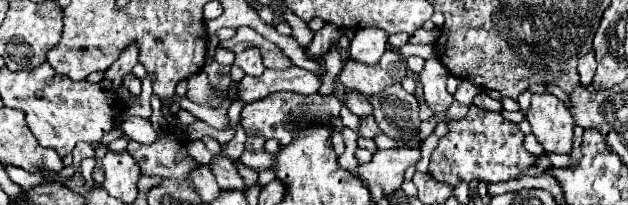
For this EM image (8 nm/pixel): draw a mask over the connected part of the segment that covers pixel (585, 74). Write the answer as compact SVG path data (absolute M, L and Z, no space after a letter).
M591 50L587 56L583 56L583 58L579 60L579 66L577 66L579 82L581 82L583 86L591 86L593 76L595 76L595 68L597 68L597 60L595 60L595 52Z

